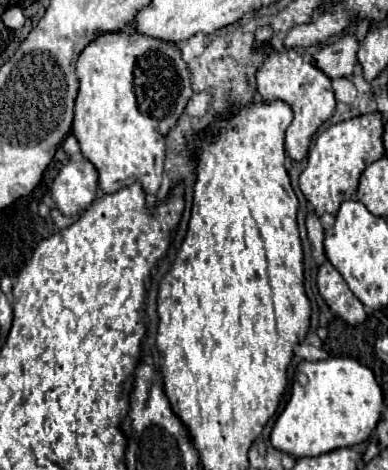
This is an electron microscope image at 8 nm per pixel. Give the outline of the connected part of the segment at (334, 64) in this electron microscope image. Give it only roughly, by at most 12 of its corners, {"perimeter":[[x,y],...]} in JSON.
{"perimeter":[[347,32],[323,46],[313,64],[331,80],[351,76],[359,50],[357,34]]}

